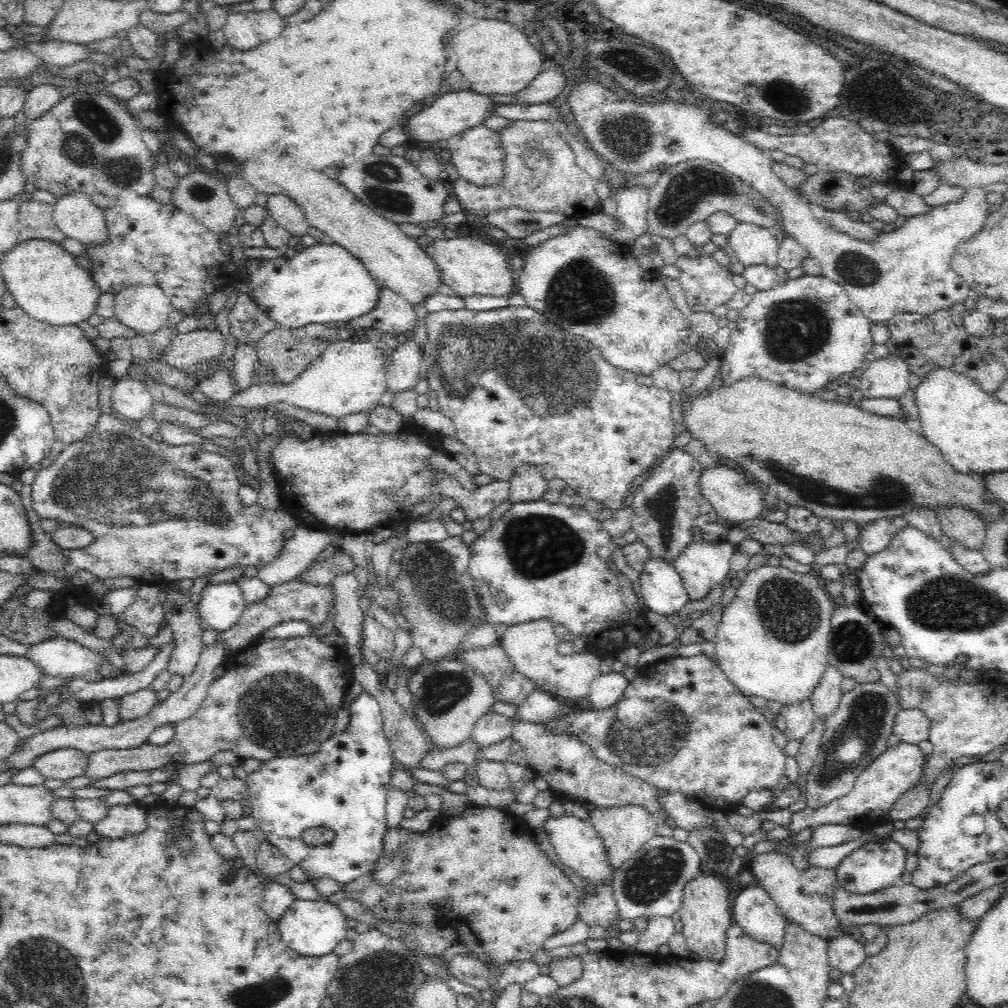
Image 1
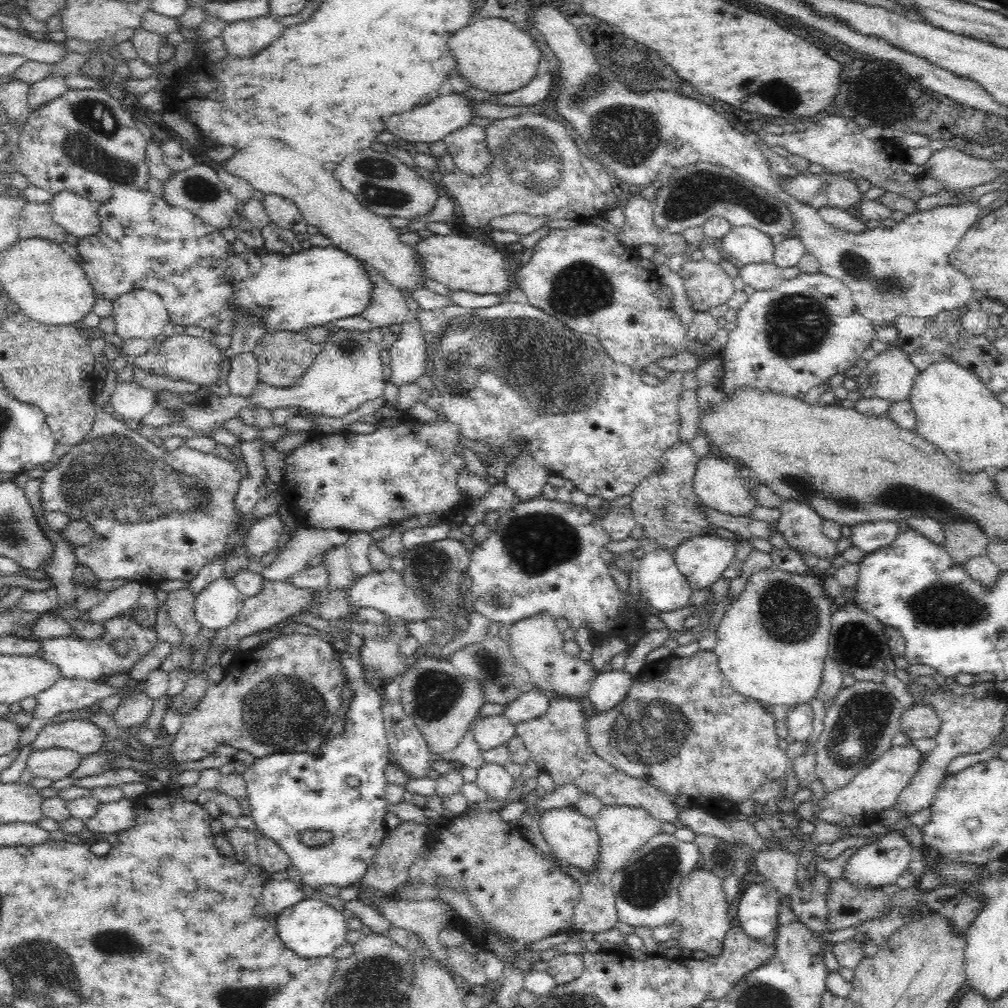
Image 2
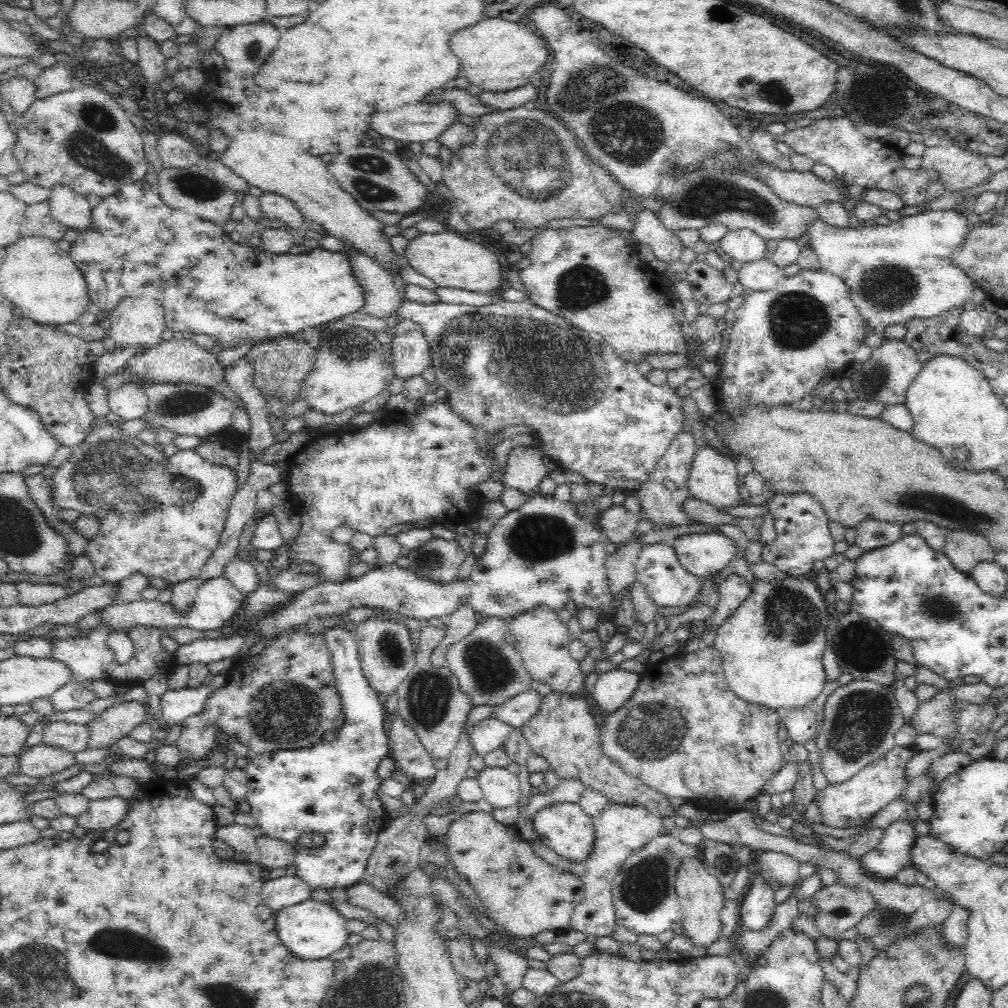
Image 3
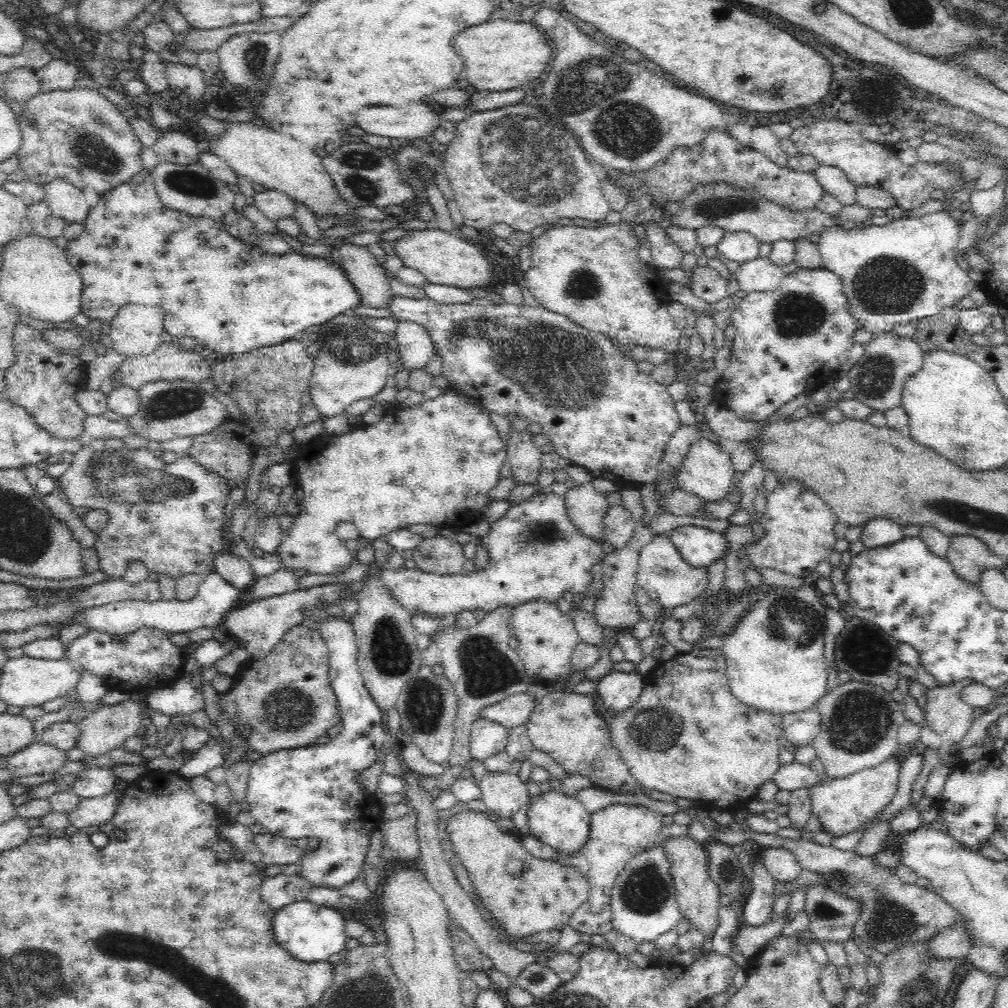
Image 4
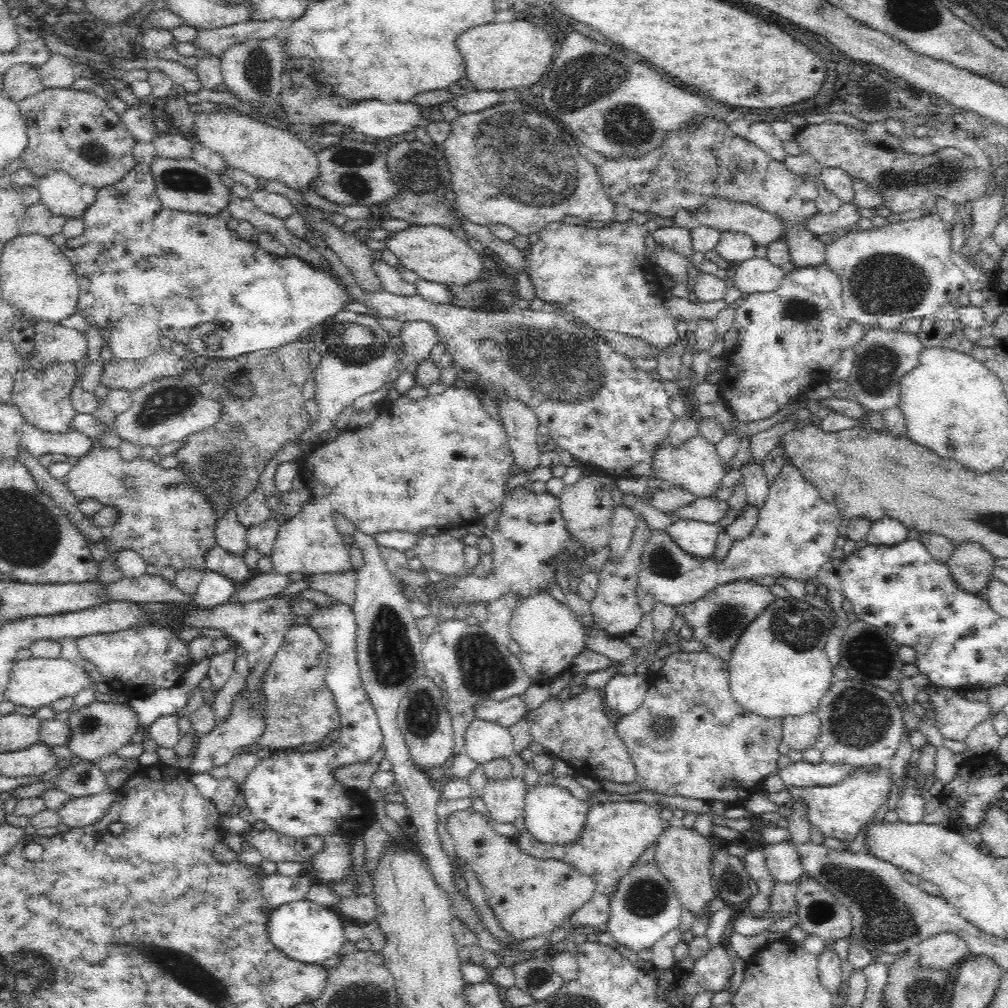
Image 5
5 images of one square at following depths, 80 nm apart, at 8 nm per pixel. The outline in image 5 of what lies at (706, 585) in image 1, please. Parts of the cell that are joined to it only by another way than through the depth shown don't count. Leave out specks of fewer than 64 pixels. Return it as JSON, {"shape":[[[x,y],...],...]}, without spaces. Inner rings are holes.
{"shape":[[[679,519],[672,522],[666,530],[684,553],[706,559],[714,553],[716,539],[722,529],[718,524]]]}

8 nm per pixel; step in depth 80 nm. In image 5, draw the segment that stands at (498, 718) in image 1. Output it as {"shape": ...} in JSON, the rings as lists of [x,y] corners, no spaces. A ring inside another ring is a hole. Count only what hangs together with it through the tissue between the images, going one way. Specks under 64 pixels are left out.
{"shape":[[[475,717],[464,734],[464,753],[479,765],[514,753],[508,728]]]}

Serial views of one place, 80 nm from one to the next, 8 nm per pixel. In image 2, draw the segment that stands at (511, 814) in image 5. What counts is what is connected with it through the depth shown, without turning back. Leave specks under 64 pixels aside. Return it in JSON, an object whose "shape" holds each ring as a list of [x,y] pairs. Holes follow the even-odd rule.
{"shape":[[[484,763],[477,770],[475,784],[488,796],[488,800],[502,801],[506,804],[515,788],[515,779],[503,766]]]}

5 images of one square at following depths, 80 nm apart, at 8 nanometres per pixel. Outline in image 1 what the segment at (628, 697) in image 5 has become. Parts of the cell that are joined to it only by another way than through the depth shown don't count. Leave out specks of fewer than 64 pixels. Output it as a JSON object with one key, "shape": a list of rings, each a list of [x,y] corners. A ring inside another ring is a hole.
{"shape":[[[622,672],[601,673],[592,681],[587,698],[594,710],[604,710],[620,703],[621,696],[629,684],[630,681]]]}

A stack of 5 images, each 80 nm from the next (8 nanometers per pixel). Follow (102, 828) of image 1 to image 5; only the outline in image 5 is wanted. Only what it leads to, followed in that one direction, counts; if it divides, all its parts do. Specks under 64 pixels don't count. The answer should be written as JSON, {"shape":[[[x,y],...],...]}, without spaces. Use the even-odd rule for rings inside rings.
{"shape":[[[106,790],[92,796],[71,797],[56,813],[60,815],[62,824],[67,824],[69,828],[82,828],[94,824],[100,816],[104,816],[114,798],[115,792]]]}

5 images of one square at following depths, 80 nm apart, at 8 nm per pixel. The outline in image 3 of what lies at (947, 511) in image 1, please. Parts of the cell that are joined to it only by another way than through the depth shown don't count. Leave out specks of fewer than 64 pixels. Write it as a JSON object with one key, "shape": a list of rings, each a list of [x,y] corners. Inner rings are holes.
{"shape":[[[966,530],[945,531],[944,554],[951,560],[952,567],[968,578],[974,579],[974,568],[980,562],[996,564],[995,550],[984,536]]]}

